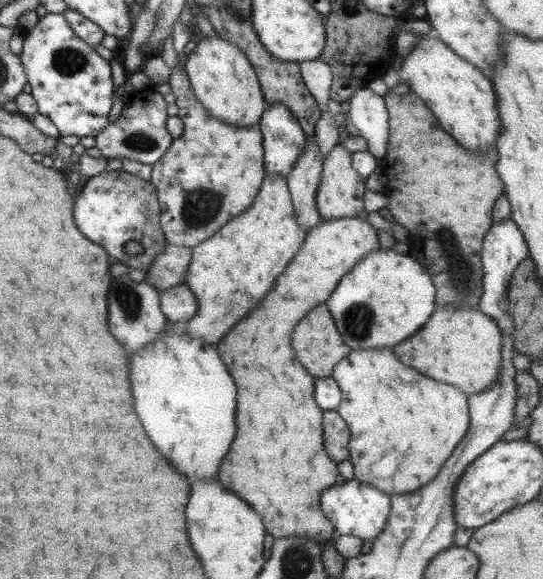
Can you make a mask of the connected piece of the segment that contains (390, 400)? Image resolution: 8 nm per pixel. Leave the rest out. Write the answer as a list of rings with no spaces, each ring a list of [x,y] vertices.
[[[354,349],[332,368],[331,378],[341,391],[336,412],[346,422],[350,433],[348,461],[353,467],[353,479],[375,487],[386,495],[412,493],[426,485],[440,471],[458,441],[468,431],[467,395],[438,381],[430,381],[412,369],[400,365],[392,349]]]

